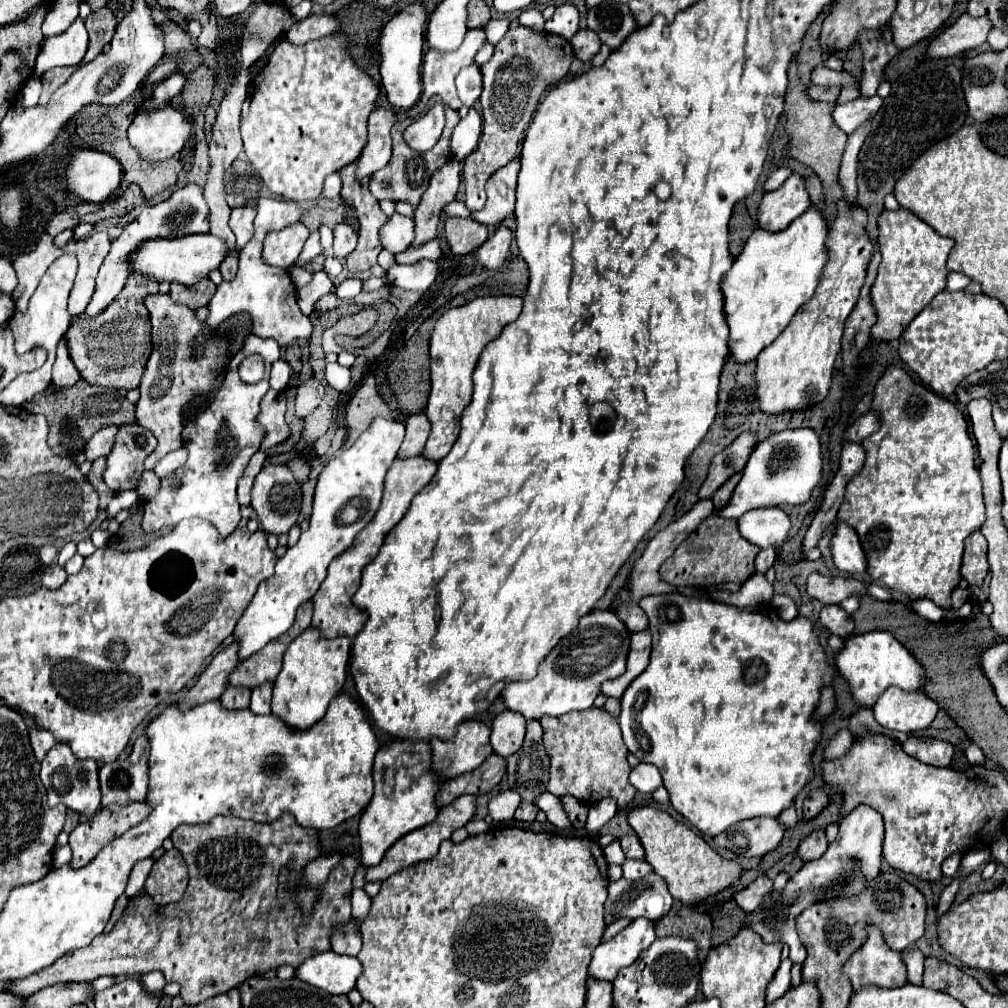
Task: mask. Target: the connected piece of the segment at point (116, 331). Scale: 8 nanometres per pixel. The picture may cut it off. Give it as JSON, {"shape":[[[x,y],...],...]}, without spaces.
{"shape":[[[129,276],[121,294],[109,304],[109,308],[95,316],[95,320],[83,320],[83,316],[71,320],[67,346],[81,378],[85,378],[89,384],[105,388],[139,388],[145,364],[153,348],[151,318],[145,306],[145,298],[157,290],[159,284],[155,284],[153,280],[151,284],[147,284],[147,280],[135,280],[135,276]]]}

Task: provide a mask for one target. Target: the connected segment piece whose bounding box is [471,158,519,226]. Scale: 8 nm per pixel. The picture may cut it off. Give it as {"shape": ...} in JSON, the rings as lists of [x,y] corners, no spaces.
{"shape":[[[511,160],[505,168],[499,168],[487,180],[487,202],[485,208],[479,212],[471,212],[471,218],[479,224],[493,226],[499,224],[503,218],[513,214],[515,208],[515,186],[519,174],[519,160]]]}

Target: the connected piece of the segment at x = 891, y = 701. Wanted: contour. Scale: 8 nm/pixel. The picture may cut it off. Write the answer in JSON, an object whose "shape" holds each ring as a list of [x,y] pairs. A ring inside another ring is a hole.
{"shape":[[[891,686],[879,696],[871,710],[875,714],[875,720],[887,730],[901,730],[909,734],[929,728],[937,716],[939,706],[923,692],[909,694],[901,688]]]}

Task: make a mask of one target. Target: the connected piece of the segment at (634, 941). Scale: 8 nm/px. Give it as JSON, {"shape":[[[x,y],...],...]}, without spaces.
{"shape":[[[635,918],[627,928],[623,928],[615,938],[599,944],[593,952],[589,974],[611,982],[617,972],[633,964],[643,950],[647,950],[655,940],[655,928],[651,920]]]}

